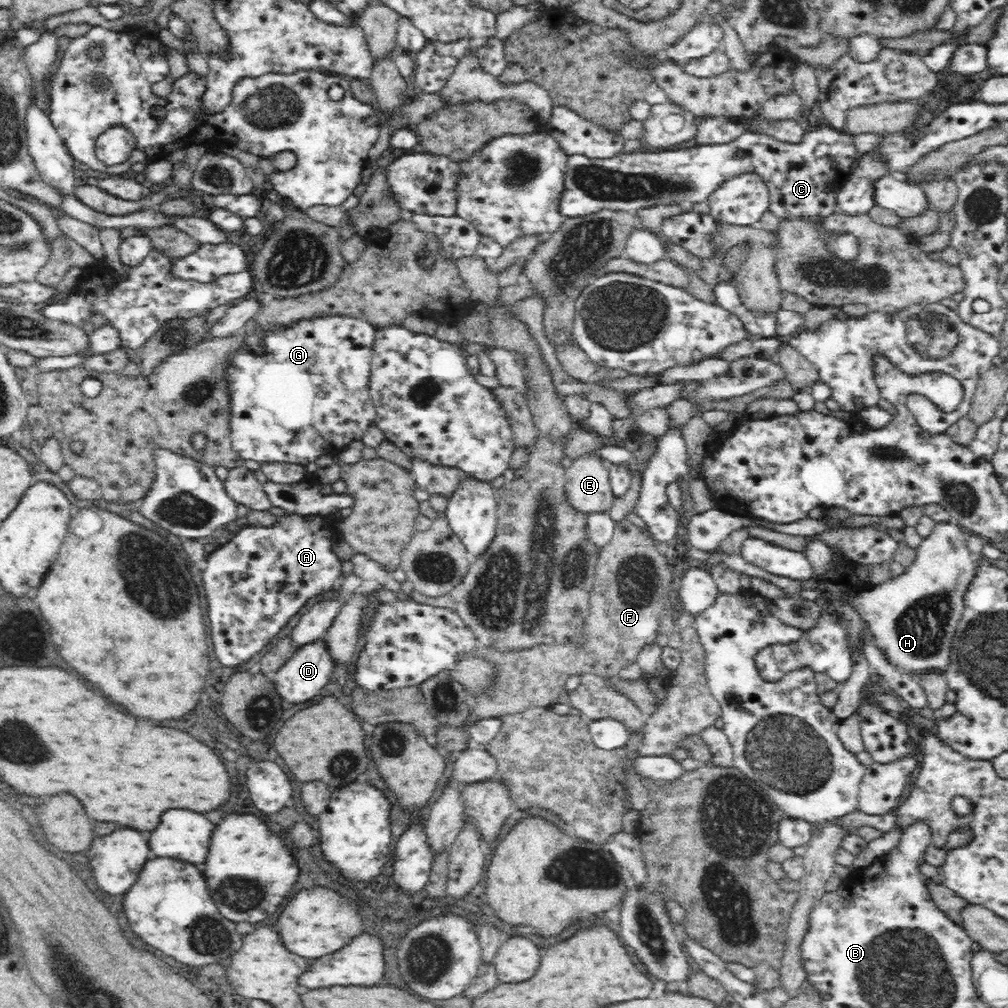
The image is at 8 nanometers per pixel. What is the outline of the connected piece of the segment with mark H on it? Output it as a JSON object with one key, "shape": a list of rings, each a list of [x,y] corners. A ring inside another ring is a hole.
{"shape":[[[950,522],[937,523],[932,533],[924,537],[916,548],[917,556],[902,576],[870,590],[862,590],[854,596],[844,594],[840,598],[840,602],[852,604],[860,612],[862,620],[868,621],[870,631],[874,633],[874,644],[885,654],[888,663],[898,667],[902,673],[915,676],[928,669],[944,671],[949,663],[952,639],[964,612],[964,596],[979,574],[977,557],[968,549],[968,540],[969,535],[960,526],[954,526]]]}

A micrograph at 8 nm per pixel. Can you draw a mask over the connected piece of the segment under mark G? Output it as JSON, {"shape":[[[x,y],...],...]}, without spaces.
{"shape":[[[328,315],[311,320],[298,320],[290,329],[277,331],[266,337],[264,347],[267,352],[258,355],[254,351],[240,350],[232,366],[228,368],[226,379],[230,381],[230,392],[232,394],[232,416],[230,416],[230,427],[232,427],[232,447],[244,460],[255,460],[256,462],[287,462],[300,464],[306,467],[310,462],[318,460],[320,456],[338,457],[348,444],[361,440],[368,427],[376,420],[376,409],[370,396],[370,376],[372,366],[372,348],[378,328],[369,324],[368,321],[348,318],[347,316]]]}

